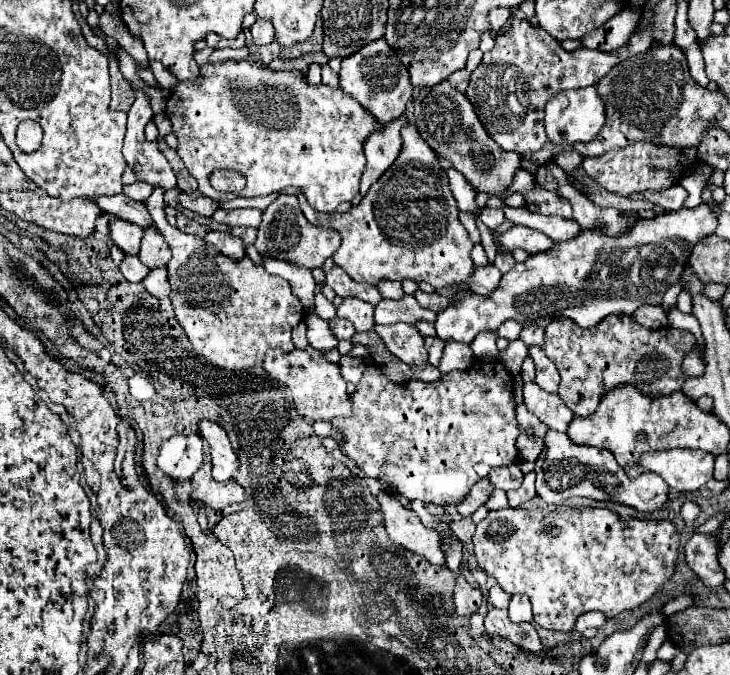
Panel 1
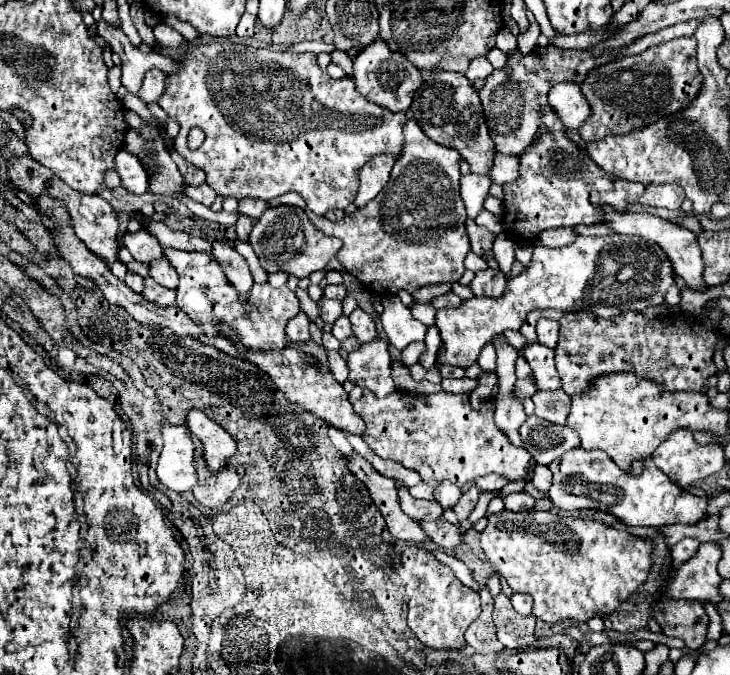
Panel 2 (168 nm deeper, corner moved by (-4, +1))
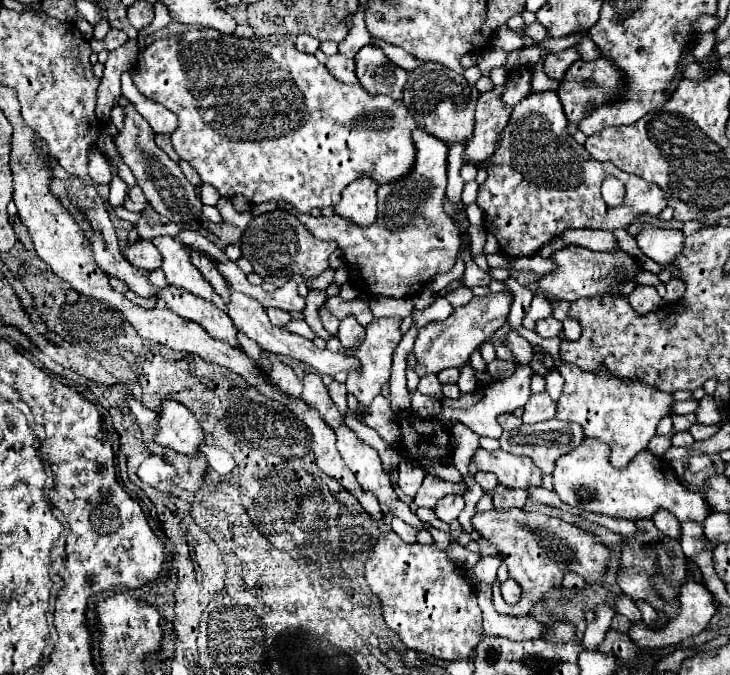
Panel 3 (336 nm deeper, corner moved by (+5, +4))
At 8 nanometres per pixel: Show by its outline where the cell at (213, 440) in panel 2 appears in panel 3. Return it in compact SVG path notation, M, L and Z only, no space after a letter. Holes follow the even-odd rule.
M165 399L157 417L157 433L153 441L183 455L195 455L203 443L203 431L185 405Z

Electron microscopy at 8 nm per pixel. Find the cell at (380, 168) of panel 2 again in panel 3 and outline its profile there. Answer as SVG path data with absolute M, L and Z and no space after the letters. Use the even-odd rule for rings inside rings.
M357 179L343 189L341 201L333 207L335 215L341 215L355 225L367 227L377 219L377 183L373 179Z

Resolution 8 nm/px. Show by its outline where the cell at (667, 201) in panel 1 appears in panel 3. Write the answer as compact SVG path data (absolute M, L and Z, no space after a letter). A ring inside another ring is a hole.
M555 91L531 93L523 101L519 101L519 105L513 107L511 119L501 133L501 141L497 143L497 149L489 159L489 167L487 167L489 177L479 185L479 193L475 199L477 207L485 213L487 231L497 237L499 247L505 255L531 257L545 243L559 237L567 229L585 229L585 227L603 229L603 231L627 229L639 215L659 215L667 207L667 201L663 199L663 191L659 191L659 187L655 187L653 183L623 173L613 163L595 161L589 155L583 157L583 153L587 153L587 149L579 145L573 139L573 135L567 131L567 117L563 113L563 105L555 95ZM611 175L619 177L627 191L625 200L619 207L609 207L601 199L601 183Z

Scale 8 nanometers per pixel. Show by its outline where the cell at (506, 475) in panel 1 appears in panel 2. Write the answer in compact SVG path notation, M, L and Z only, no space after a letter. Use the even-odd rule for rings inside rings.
M488 474L488 476L484 476L484 478L478 478L478 480L476 480L476 486L480 486L480 490L500 490L500 488L504 488L508 482L510 482L510 480L504 478L504 476L500 476L500 474Z

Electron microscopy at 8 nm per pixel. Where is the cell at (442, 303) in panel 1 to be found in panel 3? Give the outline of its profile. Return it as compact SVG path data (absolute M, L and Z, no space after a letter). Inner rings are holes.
M459 287L459 289L455 289L455 291L449 291L445 297L449 299L449 303L451 303L453 307L461 307L461 305L467 305L467 303L471 301L473 293L471 293L471 289L467 289L467 287Z

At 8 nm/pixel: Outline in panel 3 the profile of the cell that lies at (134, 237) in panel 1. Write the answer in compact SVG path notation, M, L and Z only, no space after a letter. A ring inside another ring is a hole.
M137 241L129 245L127 261L143 271L155 271L161 267L161 255L151 241Z

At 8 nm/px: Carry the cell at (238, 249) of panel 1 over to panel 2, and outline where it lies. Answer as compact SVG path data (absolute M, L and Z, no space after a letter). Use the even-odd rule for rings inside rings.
M216 240L212 244L212 254L224 266L228 280L240 290L240 298L244 300L248 296L248 290L252 288L252 282L254 282L246 260L236 252L236 248L228 240Z

